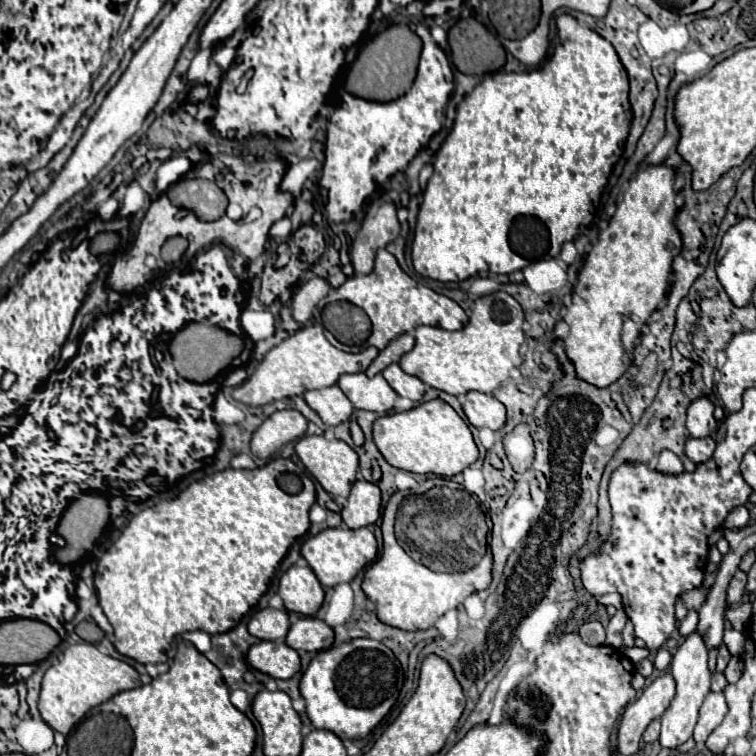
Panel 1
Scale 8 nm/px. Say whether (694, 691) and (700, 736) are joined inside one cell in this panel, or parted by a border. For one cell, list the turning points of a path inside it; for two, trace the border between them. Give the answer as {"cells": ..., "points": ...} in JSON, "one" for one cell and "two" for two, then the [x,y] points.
{"cells":"two","points":[[693,738],[694,730],[698,721],[699,709],[701,708],[703,701],[705,701],[705,699],[707,698],[707,695],[712,690]]}

